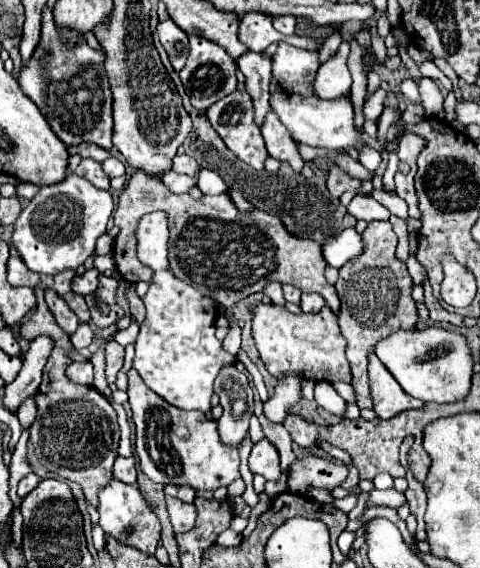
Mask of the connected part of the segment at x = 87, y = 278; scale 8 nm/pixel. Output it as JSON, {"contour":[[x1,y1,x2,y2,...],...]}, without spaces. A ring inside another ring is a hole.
{"contour":[[96,268,86,270,82,276,76,276,76,278,72,280,72,290,74,290,76,294,80,294,80,296,92,294,92,292,98,288,98,276,100,276,100,272,98,272]]}

